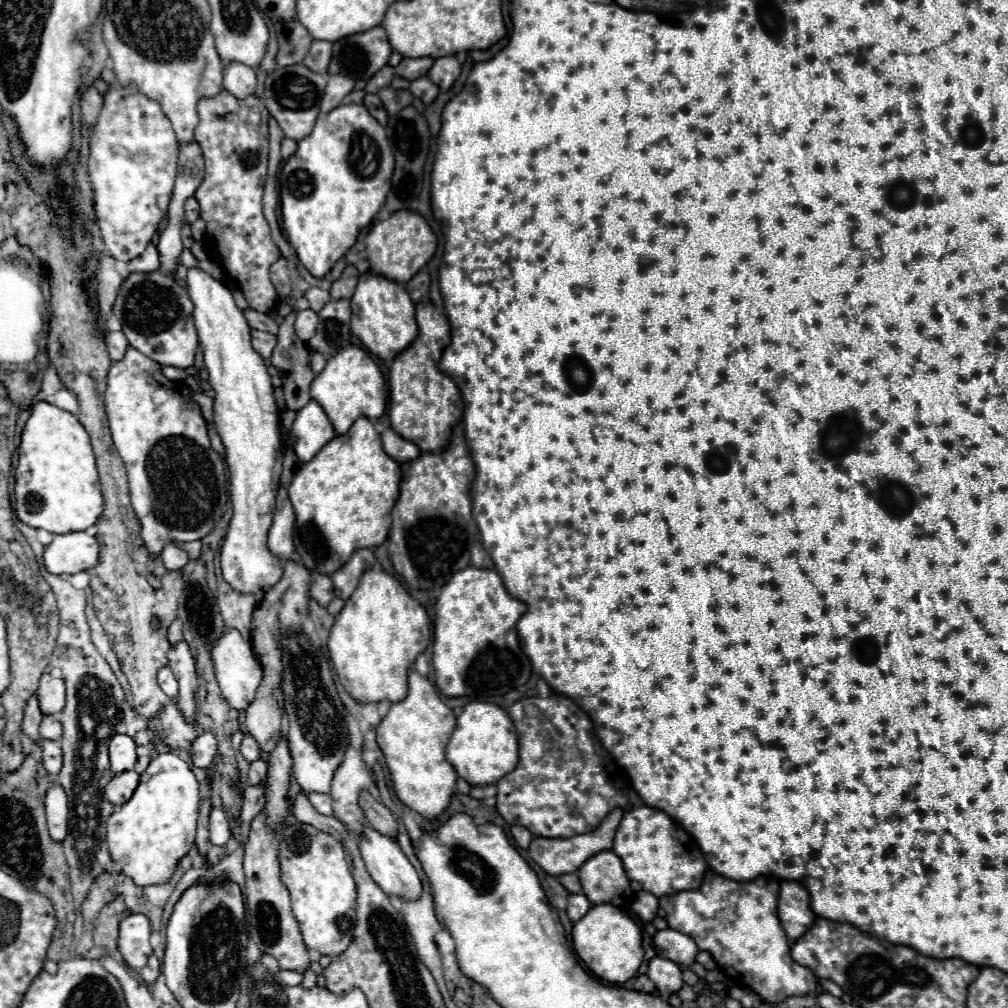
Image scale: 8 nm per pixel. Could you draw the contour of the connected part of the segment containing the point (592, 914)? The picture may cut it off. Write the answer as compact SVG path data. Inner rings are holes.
M596 904L590 908L590 912L578 920L572 928L572 944L580 960L602 980L610 984L624 984L626 980L634 978L642 958L642 932L640 926L624 914L620 908L612 904Z

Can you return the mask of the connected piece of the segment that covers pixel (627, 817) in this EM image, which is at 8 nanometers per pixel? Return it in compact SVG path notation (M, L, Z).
M638 806L624 814L616 830L612 850L620 856L628 878L640 882L644 890L652 892L658 898L680 890L698 888L706 870L704 854L696 846L694 838L666 812L650 806Z

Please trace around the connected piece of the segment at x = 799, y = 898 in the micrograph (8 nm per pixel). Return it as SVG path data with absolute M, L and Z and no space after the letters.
M798 882L780 884L778 918L790 942L796 942L814 924L816 916L810 910L810 894Z

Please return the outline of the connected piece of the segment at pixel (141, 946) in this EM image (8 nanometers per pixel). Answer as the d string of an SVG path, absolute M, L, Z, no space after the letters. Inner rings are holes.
M130 914L120 922L118 948L130 970L140 970L146 966L152 954L150 946L150 922L144 914Z

